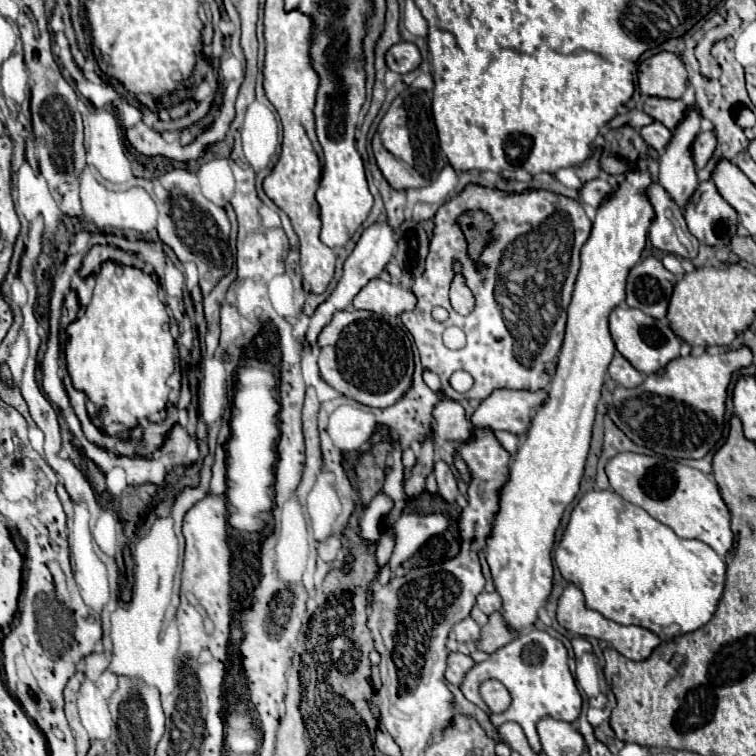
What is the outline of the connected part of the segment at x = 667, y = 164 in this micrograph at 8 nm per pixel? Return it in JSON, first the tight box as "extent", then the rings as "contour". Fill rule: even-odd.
{"extent":[659,109,699,209],"contour":[[[689,109],[687,117],[673,131],[673,139],[659,159],[659,185],[671,195],[671,199],[675,199],[681,209],[687,207],[687,199],[691,199],[695,187],[699,185],[699,179],[695,175],[695,163],[691,157],[691,143],[699,133],[699,123],[699,111]]]}

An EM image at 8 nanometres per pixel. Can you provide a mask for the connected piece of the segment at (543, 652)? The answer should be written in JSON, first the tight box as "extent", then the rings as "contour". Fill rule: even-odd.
{"extent":[461,629,581,753],"contour":[[[531,629],[529,633],[519,635],[517,639],[513,639],[505,647],[491,653],[487,661],[477,663],[465,675],[461,691],[469,701],[473,701],[477,707],[481,707],[491,717],[491,723],[495,727],[499,727],[505,721],[519,723],[523,727],[523,731],[527,735],[527,741],[529,741],[529,745],[535,753],[543,751],[541,743],[539,743],[539,735],[537,735],[539,719],[553,717],[553,719],[563,719],[563,721],[573,723],[581,713],[581,695],[579,695],[575,679],[573,679],[573,675],[567,667],[567,649],[565,649],[565,645],[559,639],[551,637],[549,633],[537,631],[537,629]],[[485,679],[497,679],[509,689],[513,701],[511,701],[507,711],[491,713],[487,709],[487,705],[479,697],[479,685]]]}

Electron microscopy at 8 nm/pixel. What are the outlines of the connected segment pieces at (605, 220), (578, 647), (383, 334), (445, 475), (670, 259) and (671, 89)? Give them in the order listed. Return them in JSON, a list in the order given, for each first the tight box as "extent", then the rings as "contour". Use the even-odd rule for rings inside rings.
[{"extent":[485,159,653,633],"contour":[[[639,159],[637,171],[631,171],[615,193],[597,209],[591,235],[581,249],[581,269],[569,305],[567,331],[555,379],[547,401],[535,411],[531,427],[513,457],[509,481],[501,489],[493,533],[487,539],[485,555],[497,593],[503,599],[503,619],[517,633],[537,621],[537,611],[547,603],[551,593],[551,547],[555,531],[565,507],[579,491],[589,453],[595,407],[615,353],[615,343],[609,333],[609,313],[625,301],[627,275],[641,257],[647,229],[653,219],[653,207],[643,193],[643,189],[651,185],[647,167],[649,159]]]},{"extent":[571,637,593,658],"contour":[[[577,637],[571,640],[576,658],[581,658],[586,652],[593,652],[592,645],[586,638]]]},{"extent":[317,311,415,407],"contour":[[[337,311],[331,323],[319,333],[317,345],[321,347],[321,377],[349,399],[369,407],[391,407],[391,403],[397,403],[407,393],[407,387],[411,387],[415,363],[409,335],[371,311]]]},{"extent":[433,461,459,503],"contour":[[[437,461],[435,463],[435,469],[433,469],[433,475],[437,477],[437,485],[439,485],[439,495],[447,501],[447,503],[453,503],[459,495],[459,489],[457,489],[457,481],[455,481],[455,475],[453,471],[449,469],[447,463],[443,461]]]},{"extent":[663,255,683,277],"contour":[[[665,255],[665,257],[663,257],[663,265],[665,265],[665,269],[669,269],[673,275],[677,275],[677,277],[683,275],[681,261],[679,261],[675,255]]]},{"extent":[639,53,687,99],"contour":[[[657,53],[639,67],[639,89],[649,97],[681,99],[687,89],[687,79],[687,69],[675,53]]]}]

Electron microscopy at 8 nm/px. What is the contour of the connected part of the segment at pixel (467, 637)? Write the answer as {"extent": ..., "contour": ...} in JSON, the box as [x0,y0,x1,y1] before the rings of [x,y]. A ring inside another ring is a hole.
{"extent":[453,617,479,643],"contour":[[[467,617],[467,619],[463,619],[463,621],[459,621],[459,623],[455,623],[455,627],[453,627],[453,633],[455,633],[455,639],[459,641],[459,643],[469,643],[469,641],[477,641],[479,639],[479,625],[471,619],[471,617]]]}

